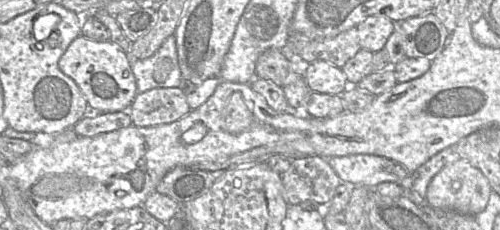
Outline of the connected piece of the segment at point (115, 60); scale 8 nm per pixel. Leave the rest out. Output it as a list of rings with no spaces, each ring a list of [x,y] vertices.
[[[78,36],[60,57],[58,67],[77,84],[88,108],[99,113],[128,111],[138,93],[127,54],[110,40],[94,41]]]

